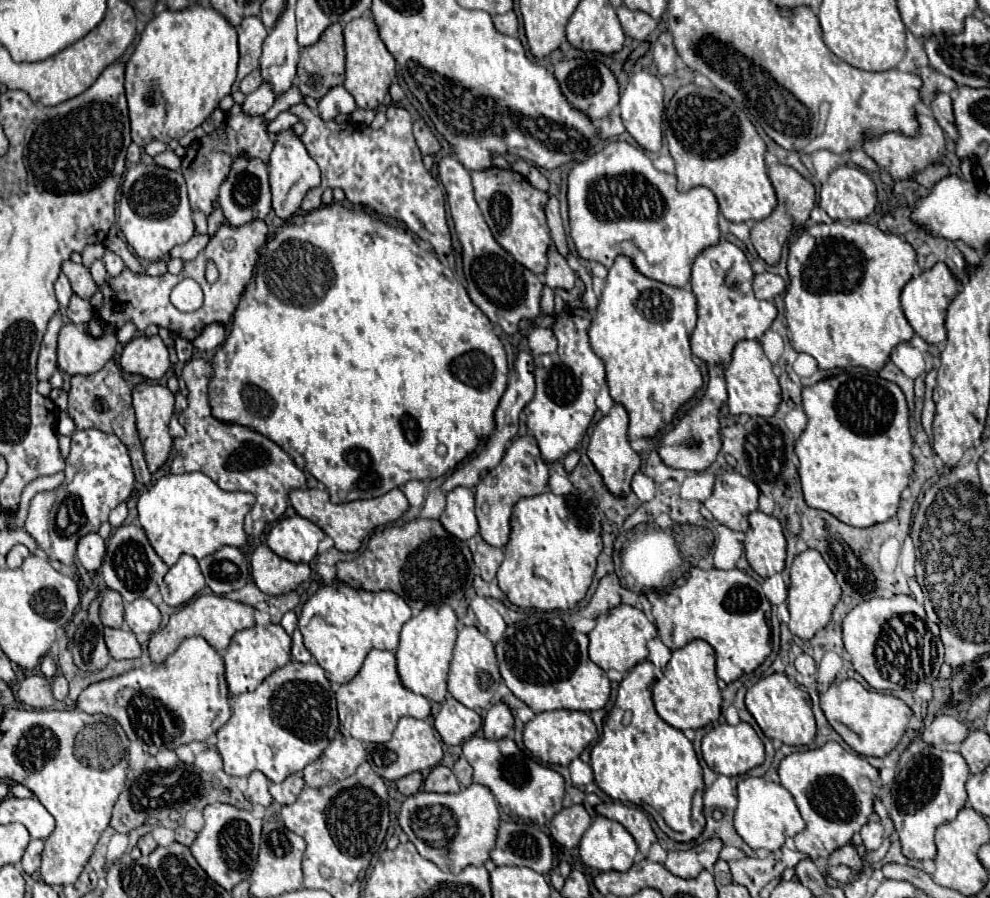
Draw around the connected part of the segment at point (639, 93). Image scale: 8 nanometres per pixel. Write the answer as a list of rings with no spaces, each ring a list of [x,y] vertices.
[[[647,70],[635,72],[629,78],[629,84],[621,94],[619,110],[621,110],[621,118],[623,118],[623,124],[625,124],[627,132],[639,142],[639,146],[643,146],[649,152],[659,152],[661,142],[663,142],[663,130],[661,130],[661,122],[663,122],[663,86],[661,86],[659,78],[651,72],[647,72]]]

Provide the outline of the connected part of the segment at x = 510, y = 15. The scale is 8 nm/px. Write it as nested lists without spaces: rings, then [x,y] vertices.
[[[507,12],[507,14],[495,16],[495,18],[493,18],[493,22],[495,22],[495,28],[497,28],[501,34],[517,36],[519,22],[517,22],[517,16],[515,16],[515,12]]]

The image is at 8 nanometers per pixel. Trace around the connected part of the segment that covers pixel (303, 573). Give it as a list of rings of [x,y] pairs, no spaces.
[[[261,544],[251,556],[251,576],[261,592],[267,596],[281,596],[297,590],[311,574],[309,564],[295,564],[279,558],[269,546]]]

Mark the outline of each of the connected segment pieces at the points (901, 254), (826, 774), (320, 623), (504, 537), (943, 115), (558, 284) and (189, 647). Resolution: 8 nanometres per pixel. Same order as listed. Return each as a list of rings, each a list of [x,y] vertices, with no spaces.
[[[833,222],[805,228],[789,242],[788,248],[789,284],[785,292],[785,310],[793,348],[811,354],[819,368],[825,366],[825,358],[831,358],[831,368],[835,362],[839,368],[863,366],[879,372],[887,364],[891,348],[909,342],[913,336],[913,328],[907,322],[899,300],[901,290],[911,280],[915,268],[915,250],[911,244],[901,236],[881,232],[867,222]]]
[[[827,742],[821,748],[795,752],[791,756],[783,758],[779,764],[779,778],[781,778],[781,786],[785,786],[791,792],[791,796],[795,798],[799,812],[807,824],[803,832],[795,834],[795,848],[799,852],[807,854],[811,860],[829,858],[829,854],[833,850],[845,846],[851,840],[851,836],[855,832],[859,832],[863,824],[867,824],[869,814],[873,814],[873,796],[879,794],[879,788],[881,788],[879,770],[873,768],[863,756],[847,752],[837,742]]]
[[[329,580],[305,602],[299,616],[299,630],[305,648],[325,670],[329,682],[347,684],[357,676],[369,650],[395,650],[401,626],[411,618],[411,608],[395,592],[367,592],[351,588],[343,580]]]
[[[531,434],[517,438],[505,452],[499,466],[495,466],[487,476],[477,484],[475,502],[477,502],[477,520],[481,538],[497,548],[503,548],[511,534],[511,510],[515,502],[523,496],[537,496],[545,490],[549,480],[549,464],[541,458],[537,440]]]
[[[937,92],[935,98],[931,100],[931,110],[933,110],[933,118],[939,122],[939,126],[955,140],[957,128],[955,128],[955,116],[953,116],[953,108],[951,108],[951,96],[945,92]]]
[[[551,246],[549,250],[549,266],[547,266],[547,272],[545,272],[545,278],[547,278],[547,286],[557,290],[557,288],[565,288],[565,290],[573,290],[575,286],[575,272],[569,268],[567,260],[555,250],[555,246]]]
[[[193,636],[187,638],[177,652],[173,652],[163,664],[155,664],[151,668],[131,668],[129,672],[123,672],[119,676],[99,680],[95,684],[89,684],[75,700],[75,708],[87,712],[87,714],[109,714],[113,716],[129,736],[131,742],[139,744],[147,754],[157,754],[159,750],[175,750],[189,742],[205,742],[211,734],[217,732],[219,726],[223,726],[229,716],[229,698],[227,698],[227,686],[223,684],[225,678],[225,666],[223,658],[217,654],[215,648],[211,648],[203,638]]]

